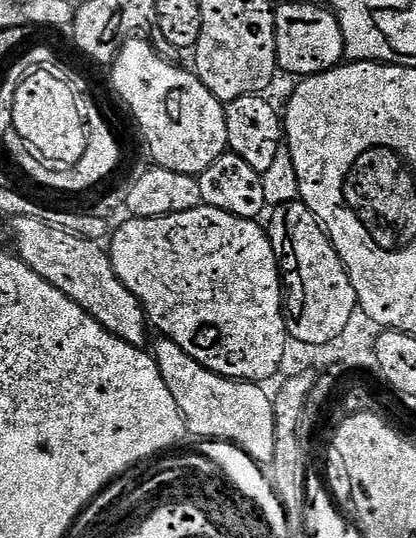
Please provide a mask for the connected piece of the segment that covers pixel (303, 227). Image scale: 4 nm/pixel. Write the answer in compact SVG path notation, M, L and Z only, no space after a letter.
M301 200L273 207L269 218L270 243L282 276L287 335L308 348L328 345L348 327L352 312L359 307L356 288L352 288L352 280L330 243L326 227Z

